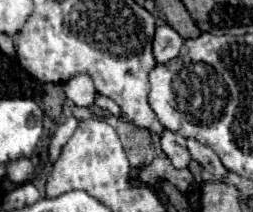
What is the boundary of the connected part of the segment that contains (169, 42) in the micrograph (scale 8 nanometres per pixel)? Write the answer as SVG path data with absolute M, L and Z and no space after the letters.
M167 24L159 26L153 38L153 54L159 64L173 60L183 46L183 38Z

